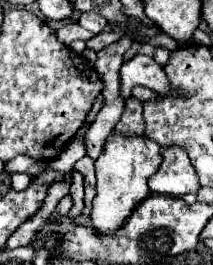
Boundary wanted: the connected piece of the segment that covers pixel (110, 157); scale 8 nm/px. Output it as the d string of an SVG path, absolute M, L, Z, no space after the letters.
M110 135L102 155L96 159L96 197L92 201L92 227L102 235L114 235L132 215L132 211L150 195L148 177L152 177L162 163L160 145L146 137Z

